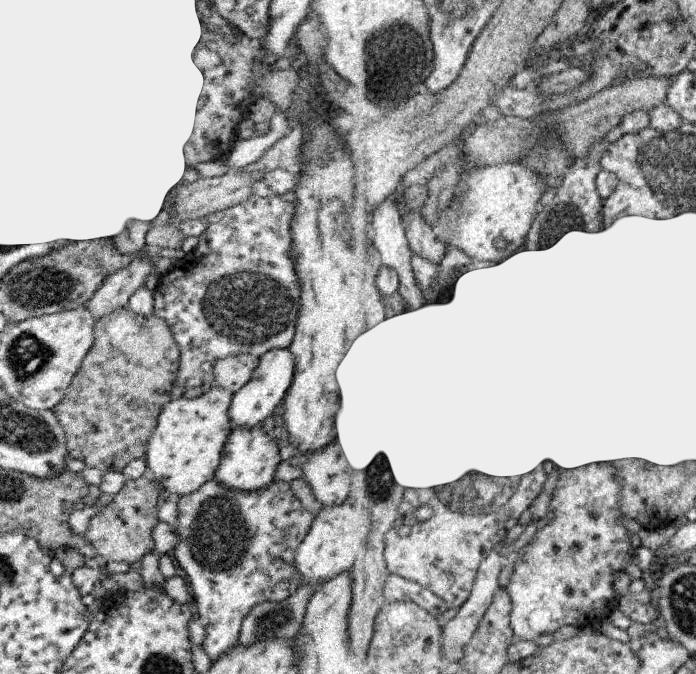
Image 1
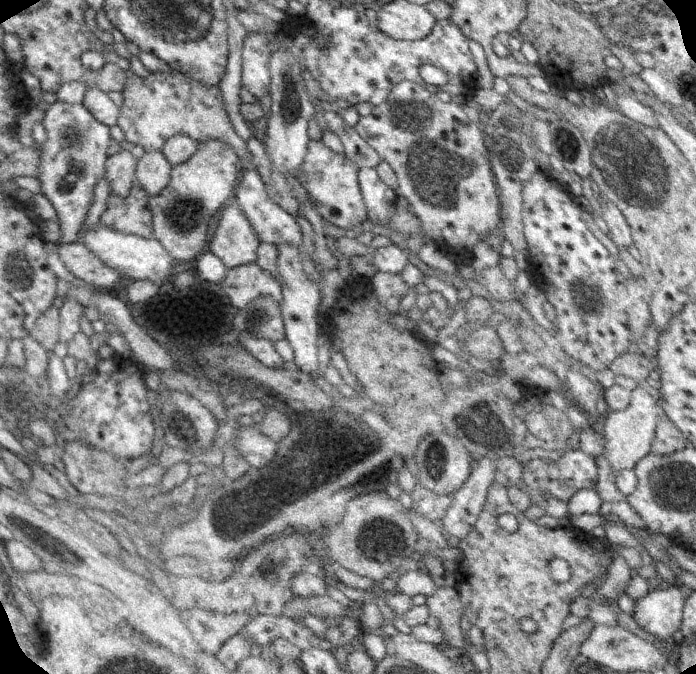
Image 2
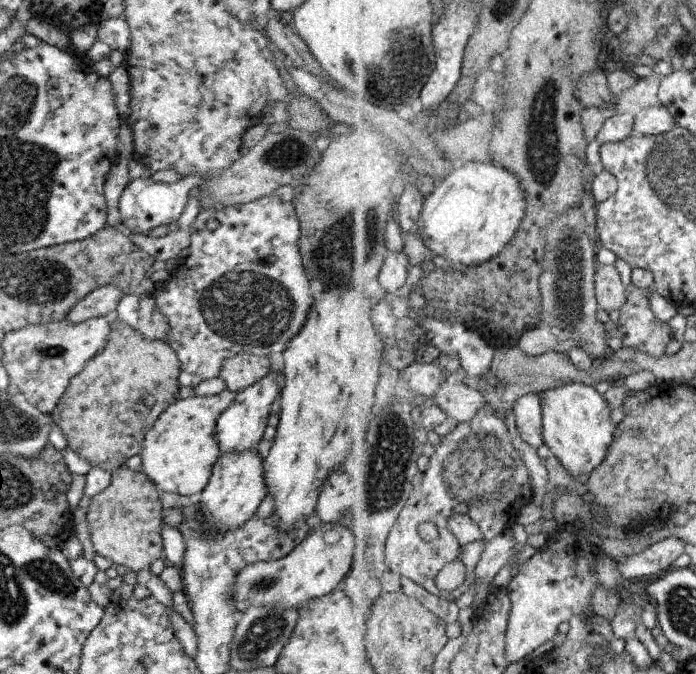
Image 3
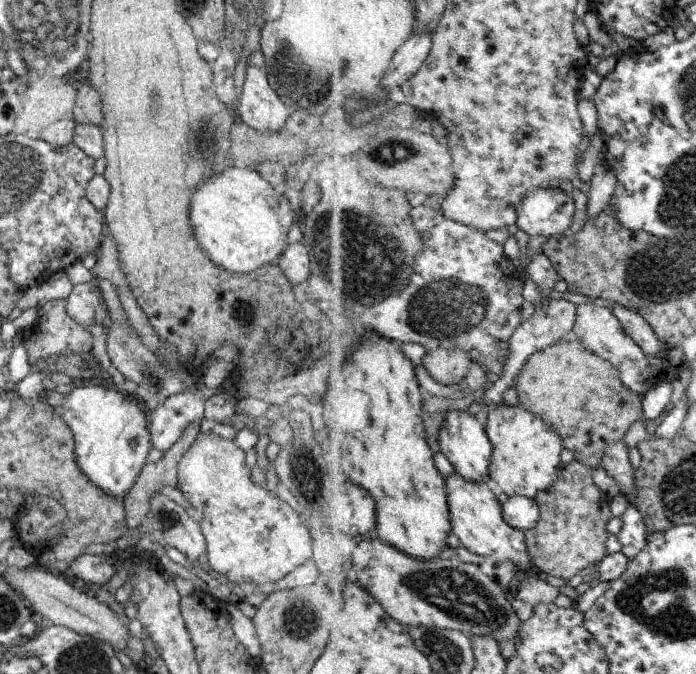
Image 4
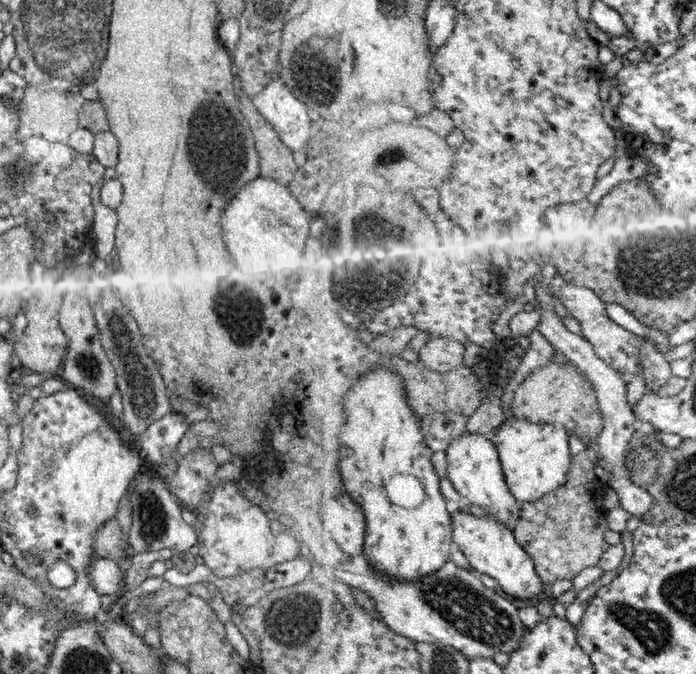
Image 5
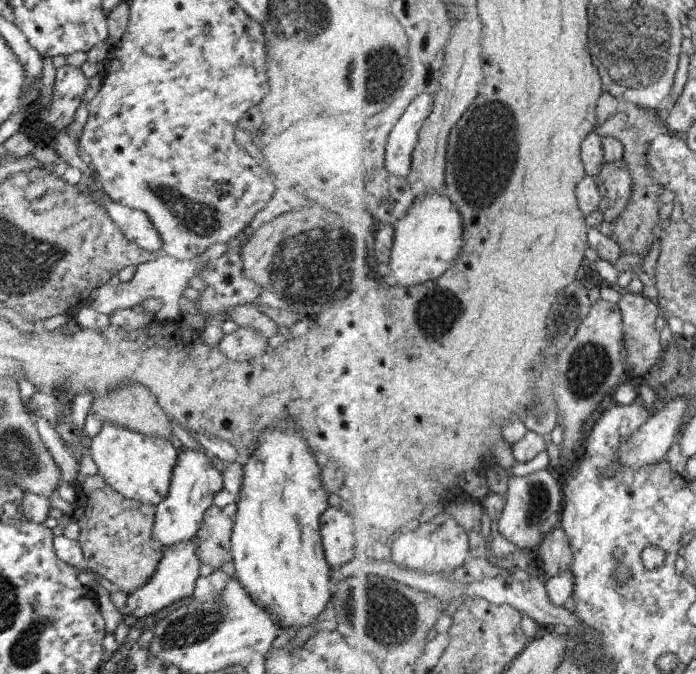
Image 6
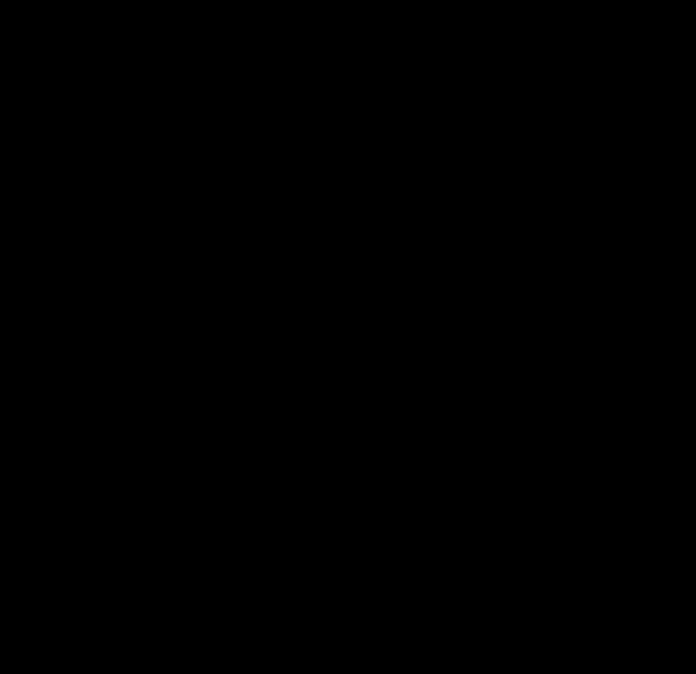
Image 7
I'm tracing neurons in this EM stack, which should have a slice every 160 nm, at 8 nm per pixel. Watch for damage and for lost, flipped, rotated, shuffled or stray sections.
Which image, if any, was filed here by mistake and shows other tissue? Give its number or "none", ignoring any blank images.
2

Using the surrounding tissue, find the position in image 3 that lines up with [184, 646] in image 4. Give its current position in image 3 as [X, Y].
[511, 646]

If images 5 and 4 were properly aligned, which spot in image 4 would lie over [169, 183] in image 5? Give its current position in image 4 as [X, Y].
[159, 184]

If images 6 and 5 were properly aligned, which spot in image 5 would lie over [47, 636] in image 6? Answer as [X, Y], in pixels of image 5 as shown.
[638, 637]

